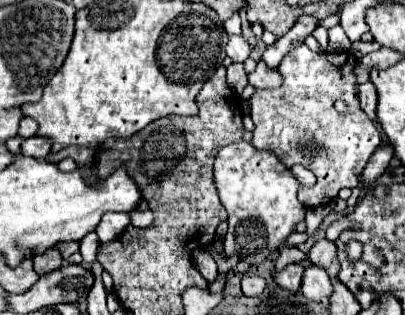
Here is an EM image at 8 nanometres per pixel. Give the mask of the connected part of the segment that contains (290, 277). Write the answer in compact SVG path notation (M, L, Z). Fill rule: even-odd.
M287 264L283 270L275 272L275 282L291 292L297 292L301 286L301 278L303 278L303 266L301 264Z

